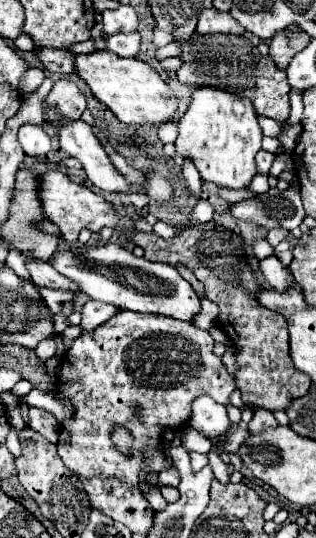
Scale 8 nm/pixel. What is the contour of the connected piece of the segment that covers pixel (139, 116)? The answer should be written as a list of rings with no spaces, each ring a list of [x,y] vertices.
[[[101,50],[77,56],[75,68],[77,74],[89,84],[93,96],[99,98],[107,108],[111,108],[121,122],[159,126],[175,120],[177,98],[171,92],[169,84],[147,62],[139,58],[119,58],[111,52]]]

